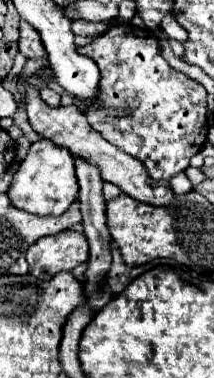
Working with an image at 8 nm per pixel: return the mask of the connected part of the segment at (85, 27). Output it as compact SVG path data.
M77 19L71 23L71 31L75 35L83 35L83 37L93 37L93 35L99 35L107 29L109 25L107 23L89 23L89 21L83 21L83 19Z

